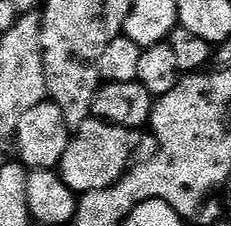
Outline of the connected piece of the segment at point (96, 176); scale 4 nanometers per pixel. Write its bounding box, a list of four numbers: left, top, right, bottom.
[58,116,137,196]

